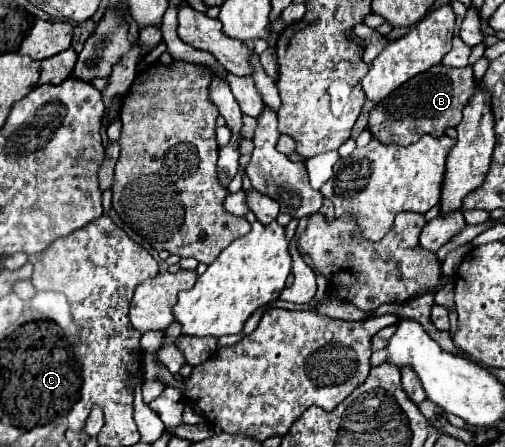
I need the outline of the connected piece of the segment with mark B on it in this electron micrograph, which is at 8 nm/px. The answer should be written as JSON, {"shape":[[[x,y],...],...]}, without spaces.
{"shape":[[[436,64],[430,70],[402,84],[380,104],[376,104],[376,108],[370,112],[370,132],[374,138],[384,140],[388,144],[412,144],[422,134],[442,136],[446,128],[460,124],[462,108],[474,90],[472,84],[472,66],[450,68],[444,64]]]}

